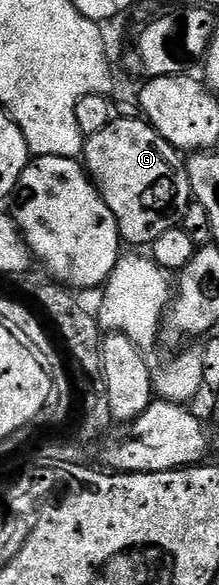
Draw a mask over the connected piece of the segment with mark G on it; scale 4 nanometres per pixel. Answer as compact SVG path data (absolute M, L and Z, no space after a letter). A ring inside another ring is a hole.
M145 119L111 120L100 134L85 141L84 167L108 210L118 220L118 234L127 245L153 245L164 230L179 227L192 197L183 153L169 144Z

